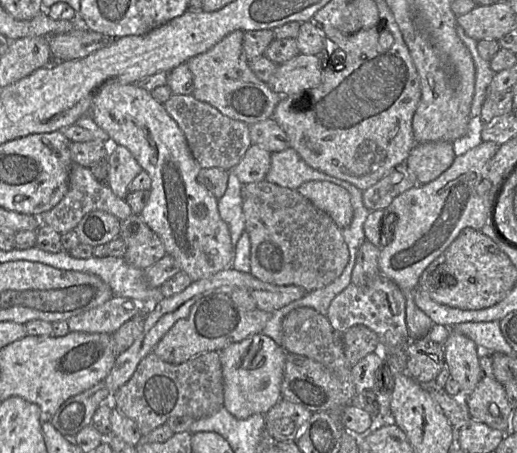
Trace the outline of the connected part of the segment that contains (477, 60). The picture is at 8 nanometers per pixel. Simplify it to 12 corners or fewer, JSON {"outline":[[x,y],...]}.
{"outline":[[462,27],[456,32],[475,64],[475,91],[471,105],[473,133],[480,139],[482,105],[495,73],[481,58],[477,41]]}

